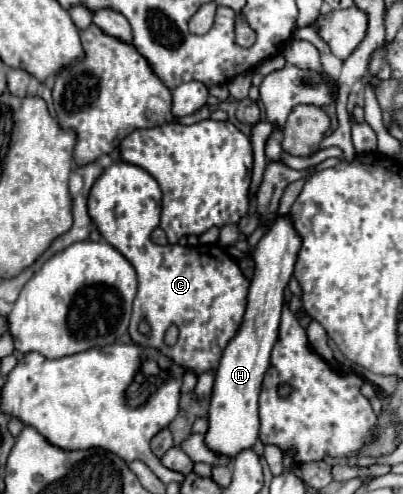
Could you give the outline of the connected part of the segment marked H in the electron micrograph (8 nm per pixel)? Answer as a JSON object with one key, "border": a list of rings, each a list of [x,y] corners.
{"border":[[[289,216],[277,218],[269,232],[259,240],[253,250],[255,260],[255,276],[251,280],[249,296],[247,296],[247,312],[237,336],[229,342],[219,362],[211,404],[209,404],[209,428],[205,432],[205,444],[213,454],[221,454],[225,458],[235,458],[239,452],[253,448],[259,438],[259,410],[257,398],[261,390],[263,376],[269,368],[269,354],[277,340],[277,328],[283,306],[283,290],[293,274],[293,264],[297,252],[301,248],[301,240],[297,232],[293,232],[293,224]]]}

